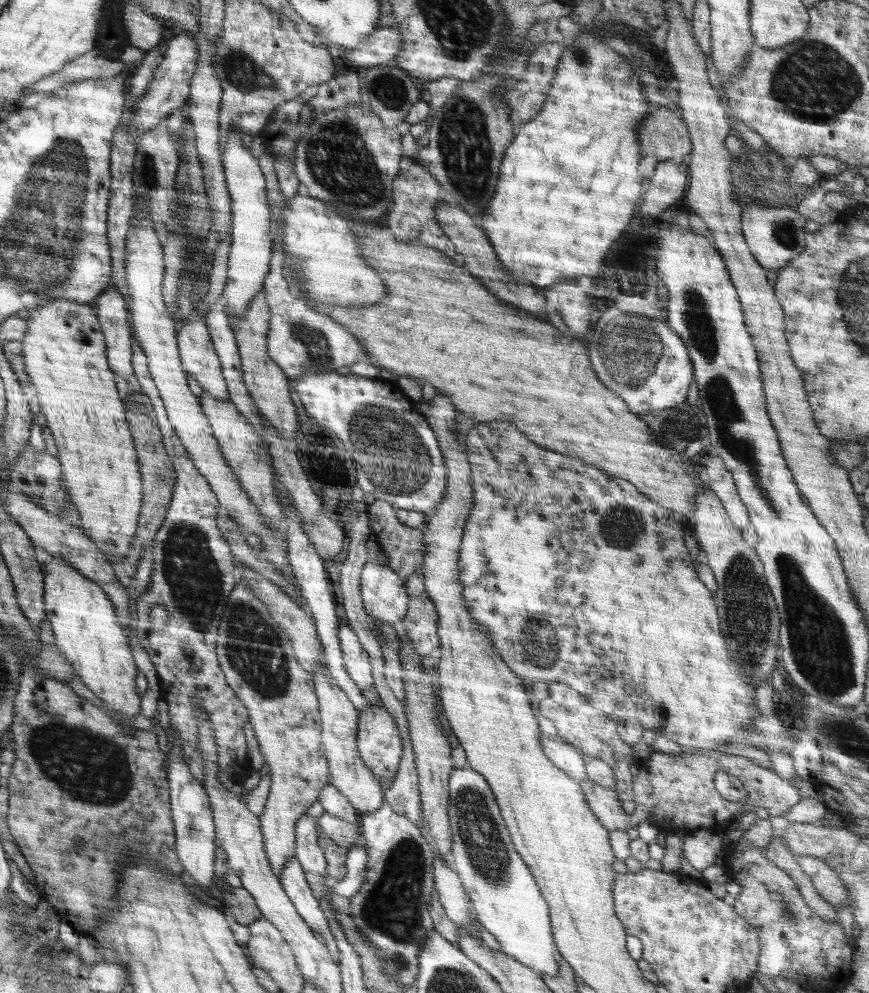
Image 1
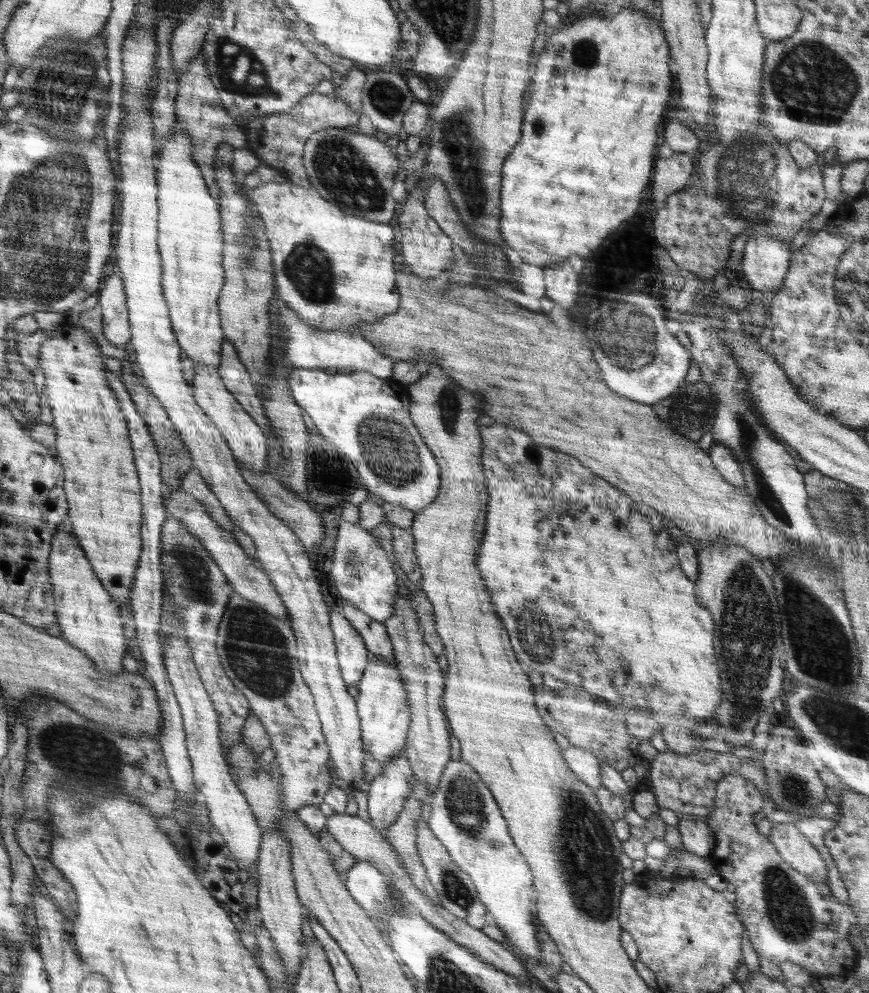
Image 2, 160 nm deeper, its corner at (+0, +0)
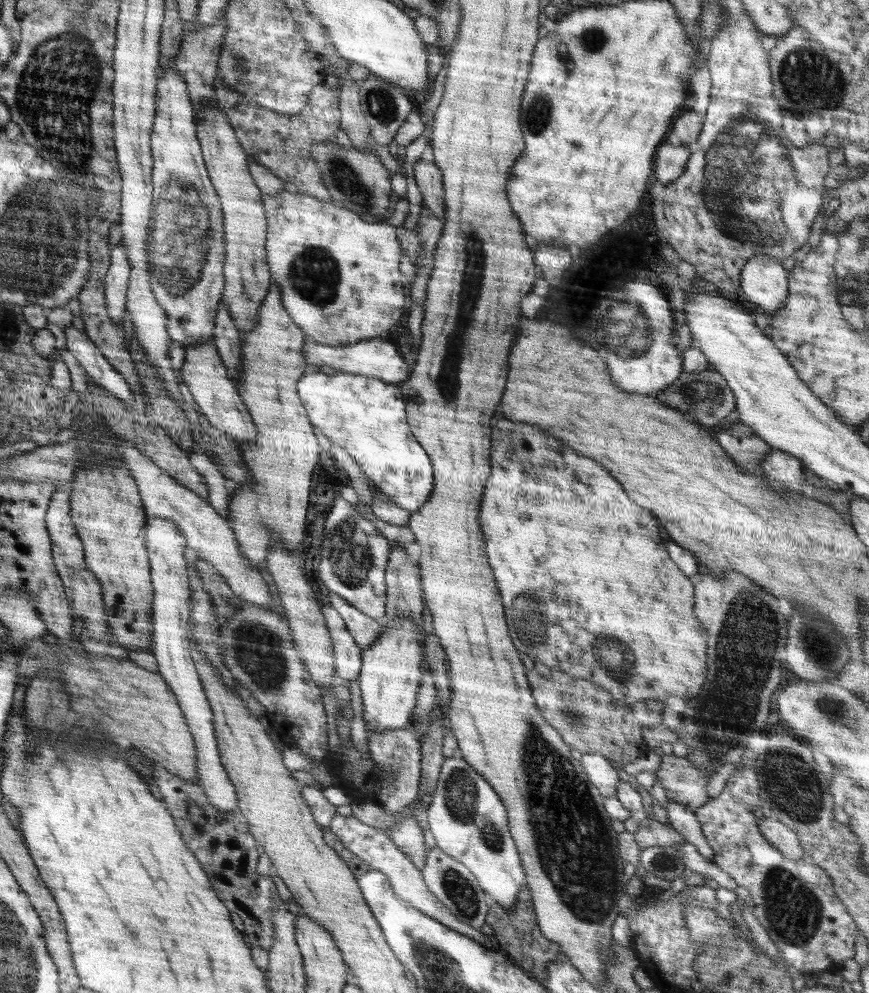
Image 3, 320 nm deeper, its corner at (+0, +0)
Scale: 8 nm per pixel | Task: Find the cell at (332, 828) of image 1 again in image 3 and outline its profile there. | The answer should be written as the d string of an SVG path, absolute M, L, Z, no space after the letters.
M334 815L328 830L332 831L343 843L344 846L363 860L368 863L372 869L379 870L385 873L390 880L390 884L394 888L396 895L410 903L416 910L435 918L439 923L449 926L452 930L468 936L474 942L482 944L486 948L494 947L498 950L498 946L494 942L490 942L490 938L486 938L484 934L480 934L478 930L468 926L461 920L458 920L449 910L430 892L430 889L425 885L422 873L414 866L414 863L390 840L388 834L364 824L360 819L354 815L345 817L341 815Z

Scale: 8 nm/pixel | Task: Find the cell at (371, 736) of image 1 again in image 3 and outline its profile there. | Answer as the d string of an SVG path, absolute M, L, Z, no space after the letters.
M408 619L382 623L384 631L380 638L362 652L359 675L364 724L372 734L409 728L422 682L422 642L418 628Z

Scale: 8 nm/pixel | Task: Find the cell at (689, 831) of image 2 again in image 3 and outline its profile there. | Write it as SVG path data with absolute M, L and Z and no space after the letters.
M669 802L666 811L670 826L674 827L685 838L686 843L696 846L703 858L712 862L714 853L703 835L695 811L690 811L684 805L674 804L674 802Z

